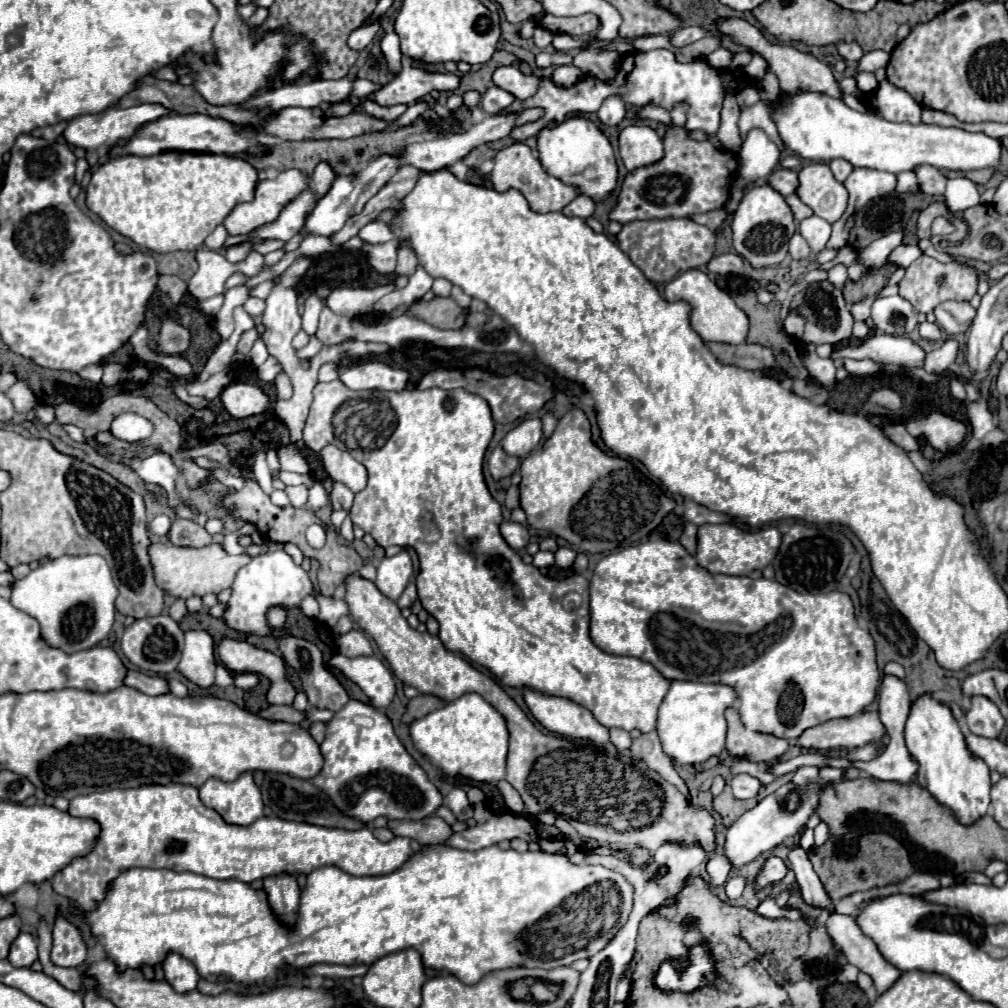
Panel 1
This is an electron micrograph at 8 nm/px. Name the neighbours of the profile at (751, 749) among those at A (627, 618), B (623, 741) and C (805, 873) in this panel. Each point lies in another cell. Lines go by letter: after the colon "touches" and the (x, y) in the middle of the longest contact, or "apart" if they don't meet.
A: touches (758, 731)
B: apart
C: apart

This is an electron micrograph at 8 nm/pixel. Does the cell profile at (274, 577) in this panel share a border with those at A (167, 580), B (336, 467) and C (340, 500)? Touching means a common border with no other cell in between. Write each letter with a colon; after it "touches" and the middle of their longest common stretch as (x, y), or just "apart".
A: touches (239, 570)
B: apart
C: apart

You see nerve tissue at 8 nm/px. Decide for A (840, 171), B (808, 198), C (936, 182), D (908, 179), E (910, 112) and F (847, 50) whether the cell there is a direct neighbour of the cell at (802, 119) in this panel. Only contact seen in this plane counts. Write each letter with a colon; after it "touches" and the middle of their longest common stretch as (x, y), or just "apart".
A: touches (842, 159)
B: touches (817, 161)
C: touches (929, 165)
D: touches (904, 171)
E: touches (898, 122)
F: apart

